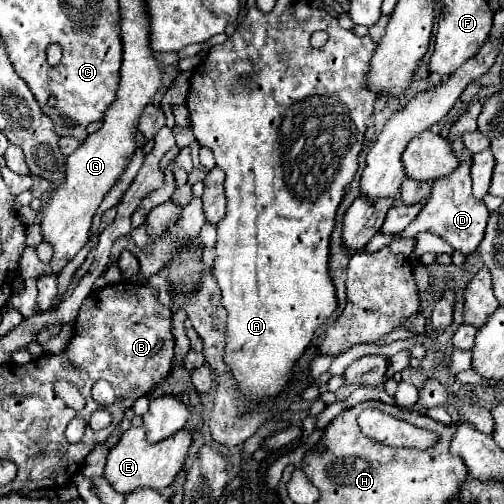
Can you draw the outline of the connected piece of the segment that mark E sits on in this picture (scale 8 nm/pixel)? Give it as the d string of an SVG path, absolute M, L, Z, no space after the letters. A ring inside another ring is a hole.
M130 428L122 434L120 442L110 450L108 462L104 466L104 478L110 482L110 486L126 496L138 488L150 488L150 490L162 490L172 484L176 474L182 470L186 452L190 448L190 434L186 430L178 430L174 436L158 442L148 444L144 436L144 428Z

